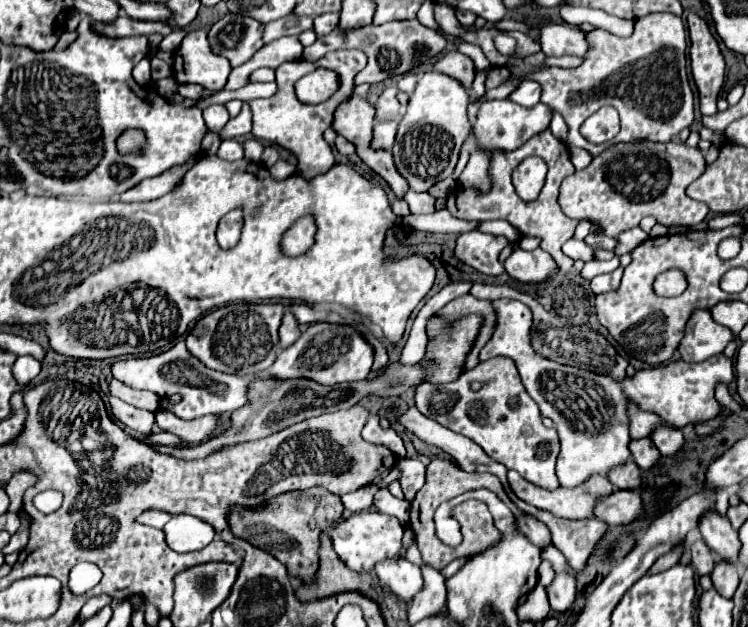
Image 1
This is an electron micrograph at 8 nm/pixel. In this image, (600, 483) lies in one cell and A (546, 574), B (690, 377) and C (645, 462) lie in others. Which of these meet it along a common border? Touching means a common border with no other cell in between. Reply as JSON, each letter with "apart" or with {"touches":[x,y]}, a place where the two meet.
{"A":"apart","B":{"touches":[584,482]},"C":"apart"}

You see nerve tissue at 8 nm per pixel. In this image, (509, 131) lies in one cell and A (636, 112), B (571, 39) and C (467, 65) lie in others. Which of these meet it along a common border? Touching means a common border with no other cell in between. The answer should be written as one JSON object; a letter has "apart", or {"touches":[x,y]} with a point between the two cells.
{"A":{"touches":[547,105]},"B":"apart","C":"apart"}

